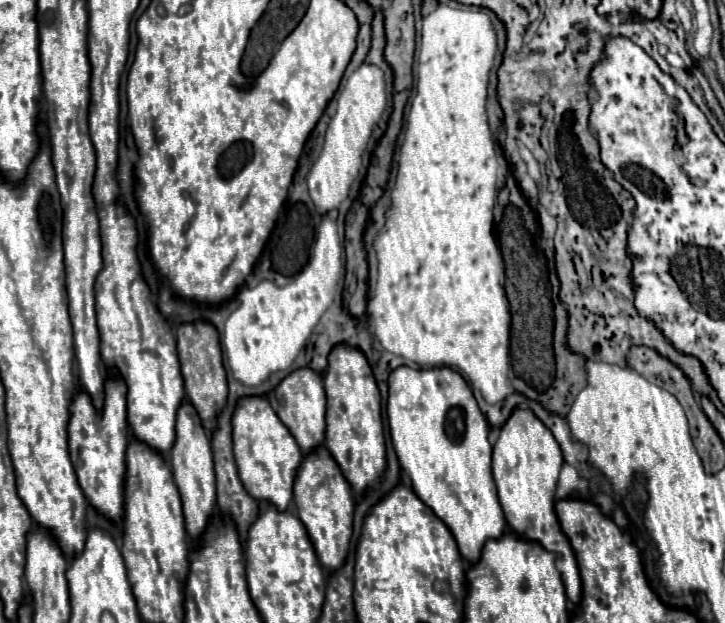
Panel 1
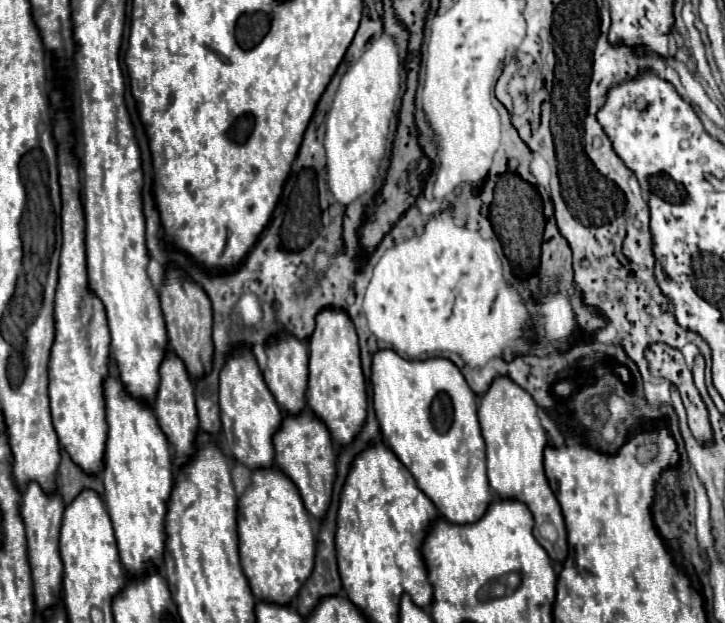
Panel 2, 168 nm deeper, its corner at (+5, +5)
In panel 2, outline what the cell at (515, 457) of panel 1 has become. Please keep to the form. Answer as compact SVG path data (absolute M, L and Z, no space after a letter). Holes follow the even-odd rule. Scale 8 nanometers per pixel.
M495 377L489 389L479 397L479 423L481 423L481 435L485 439L485 449L487 449L487 477L491 489L497 493L497 497L511 497L511 499L521 499L525 503L535 519L533 533L537 541L543 545L543 549L549 553L549 557L555 563L563 563L567 557L567 533L565 533L565 523L561 515L561 507L557 503L557 497L553 495L549 481L543 471L543 449L551 443L549 433L541 427L541 421L537 417L537 405L533 397L521 389L517 383L513 383L509 377Z

